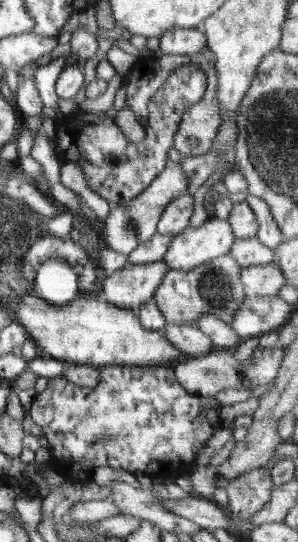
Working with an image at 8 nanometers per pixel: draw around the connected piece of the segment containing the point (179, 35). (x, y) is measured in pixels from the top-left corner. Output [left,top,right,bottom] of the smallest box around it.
[159,28,207,57]

